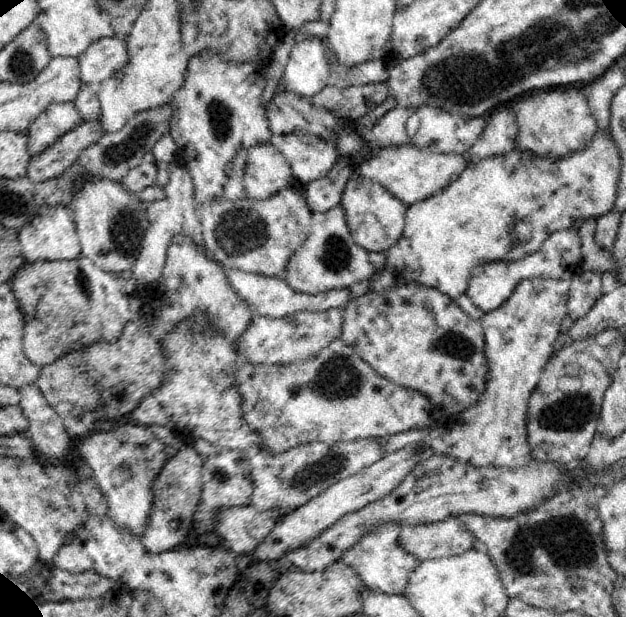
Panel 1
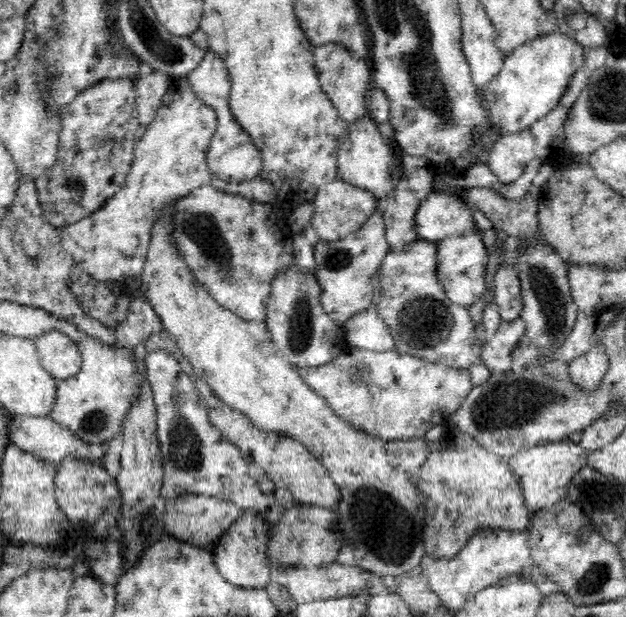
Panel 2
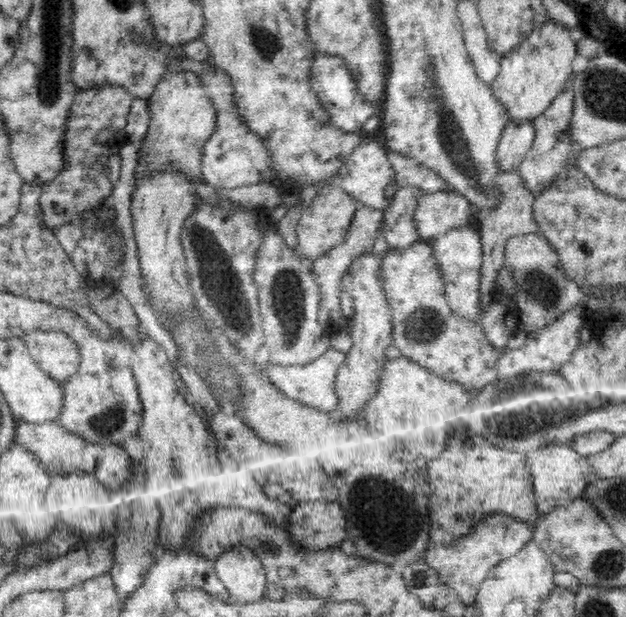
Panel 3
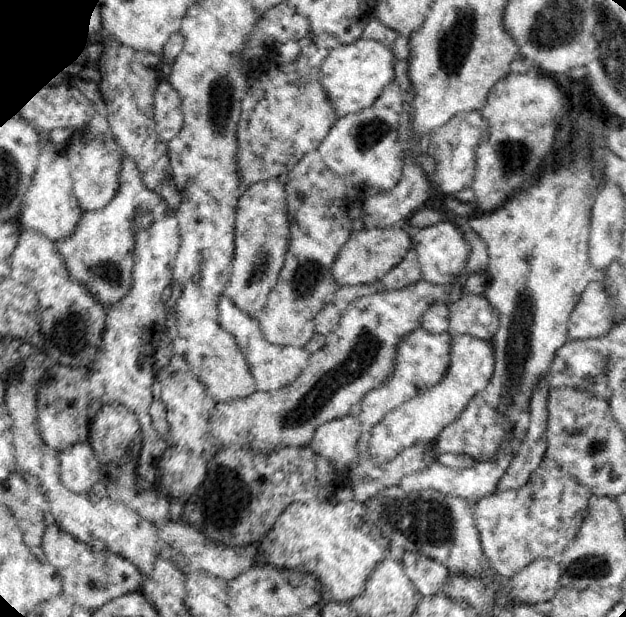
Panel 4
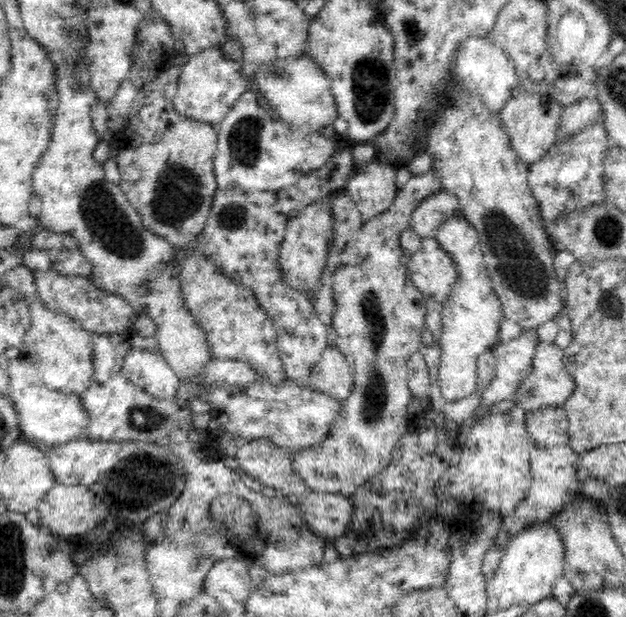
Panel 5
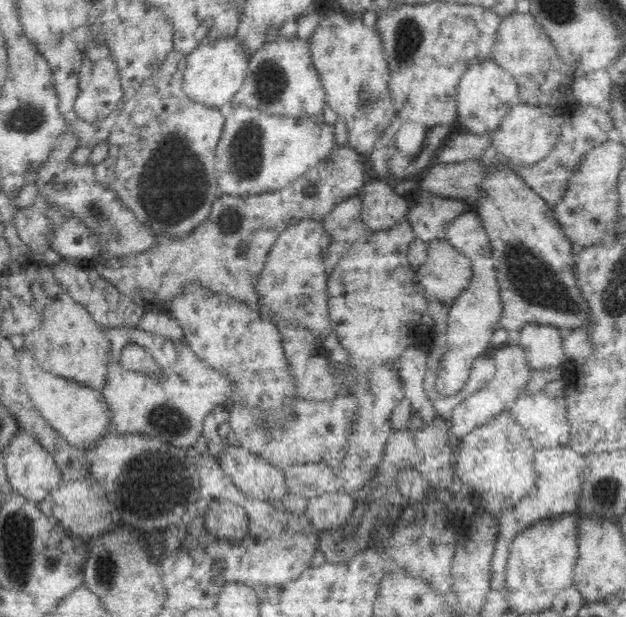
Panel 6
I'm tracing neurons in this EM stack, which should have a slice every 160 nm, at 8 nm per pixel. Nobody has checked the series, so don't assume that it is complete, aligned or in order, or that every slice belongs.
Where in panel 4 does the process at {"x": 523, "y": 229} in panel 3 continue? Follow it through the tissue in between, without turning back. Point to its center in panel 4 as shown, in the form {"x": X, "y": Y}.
{"x": 532, "y": 449}

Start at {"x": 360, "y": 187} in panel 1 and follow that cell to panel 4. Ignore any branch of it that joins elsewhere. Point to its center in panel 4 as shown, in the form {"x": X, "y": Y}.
{"x": 368, "y": 256}

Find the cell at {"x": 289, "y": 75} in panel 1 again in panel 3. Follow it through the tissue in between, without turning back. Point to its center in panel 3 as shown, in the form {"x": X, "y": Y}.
{"x": 517, "y": 138}

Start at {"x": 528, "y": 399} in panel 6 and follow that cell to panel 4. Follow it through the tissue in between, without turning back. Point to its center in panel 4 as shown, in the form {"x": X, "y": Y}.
{"x": 426, "y": 575}

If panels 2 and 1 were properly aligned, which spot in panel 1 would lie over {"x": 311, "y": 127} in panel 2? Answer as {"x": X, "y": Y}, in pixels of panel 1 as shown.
{"x": 457, "y": 199}

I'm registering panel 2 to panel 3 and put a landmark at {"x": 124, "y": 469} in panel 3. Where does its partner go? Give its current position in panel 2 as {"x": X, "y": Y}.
{"x": 131, "y": 466}

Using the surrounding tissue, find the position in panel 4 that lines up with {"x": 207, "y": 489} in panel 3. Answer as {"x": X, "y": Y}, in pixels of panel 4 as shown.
{"x": 115, "y": 377}

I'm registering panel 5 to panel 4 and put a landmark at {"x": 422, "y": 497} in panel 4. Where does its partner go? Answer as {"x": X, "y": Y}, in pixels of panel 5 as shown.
{"x": 515, "y": 382}

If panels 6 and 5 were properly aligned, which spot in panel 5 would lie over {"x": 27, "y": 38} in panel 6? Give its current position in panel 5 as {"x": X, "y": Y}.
{"x": 36, "y": 38}

